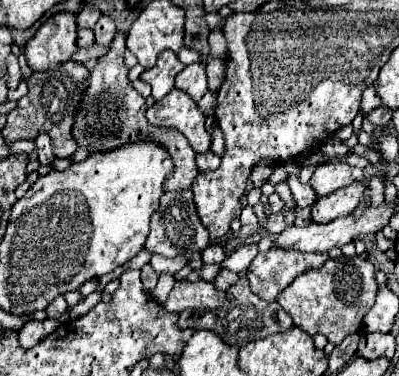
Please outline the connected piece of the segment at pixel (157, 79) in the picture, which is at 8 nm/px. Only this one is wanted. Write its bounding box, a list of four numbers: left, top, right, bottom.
[142,51,186,101]

